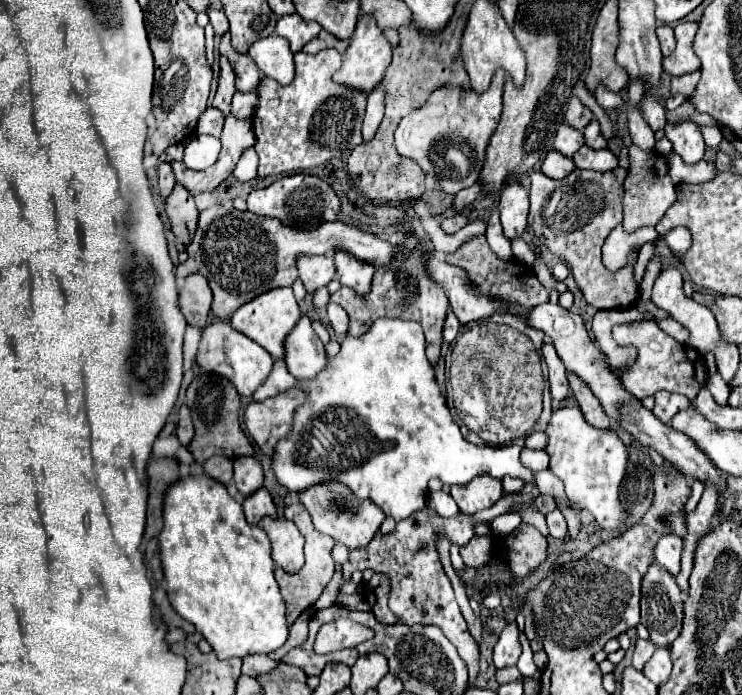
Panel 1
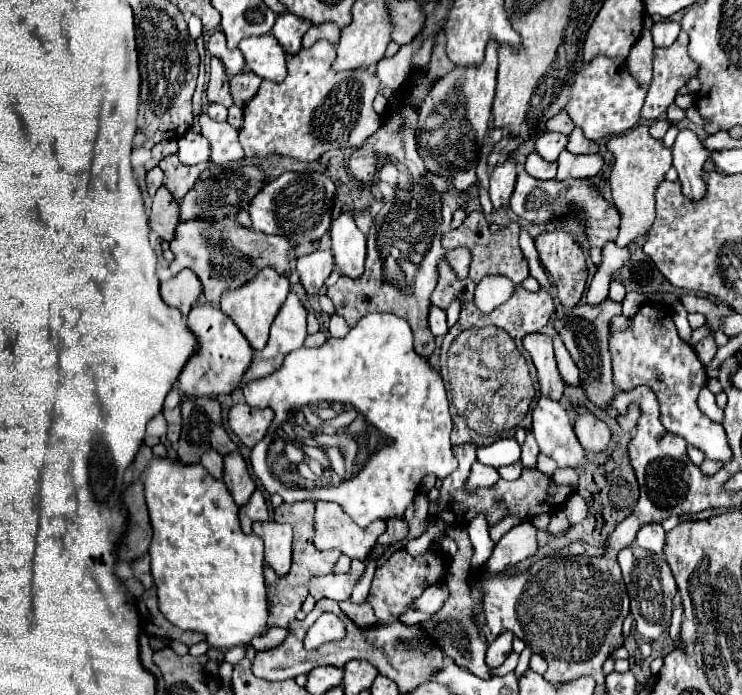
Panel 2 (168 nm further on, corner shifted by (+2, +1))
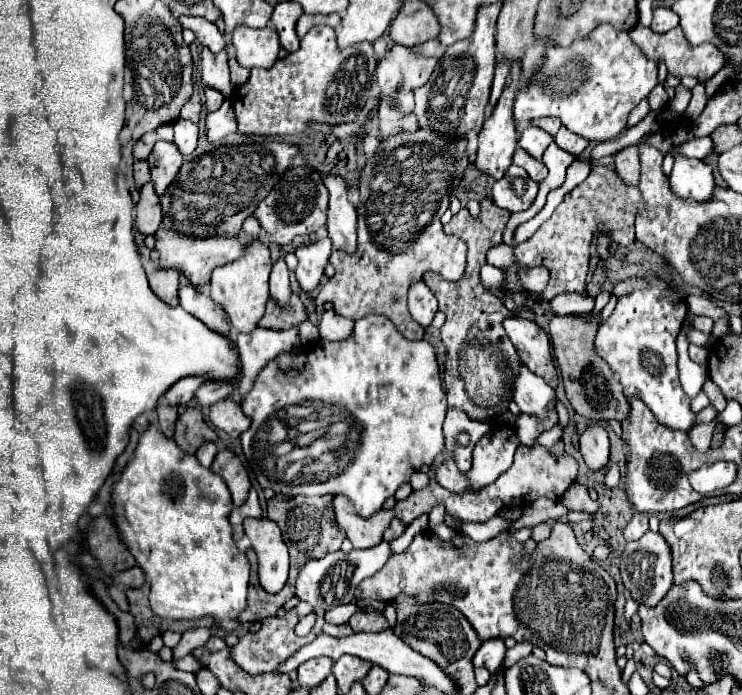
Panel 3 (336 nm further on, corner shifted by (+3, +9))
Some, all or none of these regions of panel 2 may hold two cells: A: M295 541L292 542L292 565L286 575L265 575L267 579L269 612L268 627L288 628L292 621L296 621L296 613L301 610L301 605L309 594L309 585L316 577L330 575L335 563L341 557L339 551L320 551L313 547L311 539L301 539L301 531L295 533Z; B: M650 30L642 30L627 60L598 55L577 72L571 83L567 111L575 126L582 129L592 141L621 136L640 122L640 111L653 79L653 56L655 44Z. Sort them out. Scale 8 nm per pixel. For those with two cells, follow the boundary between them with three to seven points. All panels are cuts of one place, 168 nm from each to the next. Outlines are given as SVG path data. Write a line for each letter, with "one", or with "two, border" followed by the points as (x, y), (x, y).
A: one
B: two, border (626, 60), (625, 64), (631, 76), (639, 84), (648, 87)

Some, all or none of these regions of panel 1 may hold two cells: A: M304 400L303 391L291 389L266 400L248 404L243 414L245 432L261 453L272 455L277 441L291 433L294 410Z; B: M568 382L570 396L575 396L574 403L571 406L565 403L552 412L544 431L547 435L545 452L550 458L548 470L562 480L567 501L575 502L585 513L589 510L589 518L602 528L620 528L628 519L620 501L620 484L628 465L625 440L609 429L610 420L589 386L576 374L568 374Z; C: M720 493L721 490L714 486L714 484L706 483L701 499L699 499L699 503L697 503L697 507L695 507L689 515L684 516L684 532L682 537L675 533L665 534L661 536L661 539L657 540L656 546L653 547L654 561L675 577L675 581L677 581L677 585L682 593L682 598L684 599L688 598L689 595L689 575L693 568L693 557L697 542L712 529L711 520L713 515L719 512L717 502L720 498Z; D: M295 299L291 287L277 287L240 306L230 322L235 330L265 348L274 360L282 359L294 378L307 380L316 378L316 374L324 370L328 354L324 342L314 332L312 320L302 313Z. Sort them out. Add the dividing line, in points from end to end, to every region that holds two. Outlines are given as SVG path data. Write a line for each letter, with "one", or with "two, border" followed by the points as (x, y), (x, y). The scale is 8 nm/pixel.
A: one
B: two, border (573, 403), (591, 425), (601, 429), (608, 429)
C: two, border (682, 537), (683, 547), (680, 554), (679, 572), (675, 577)
D: two, border (302, 313), (299, 320), (283, 340), (282, 359)

